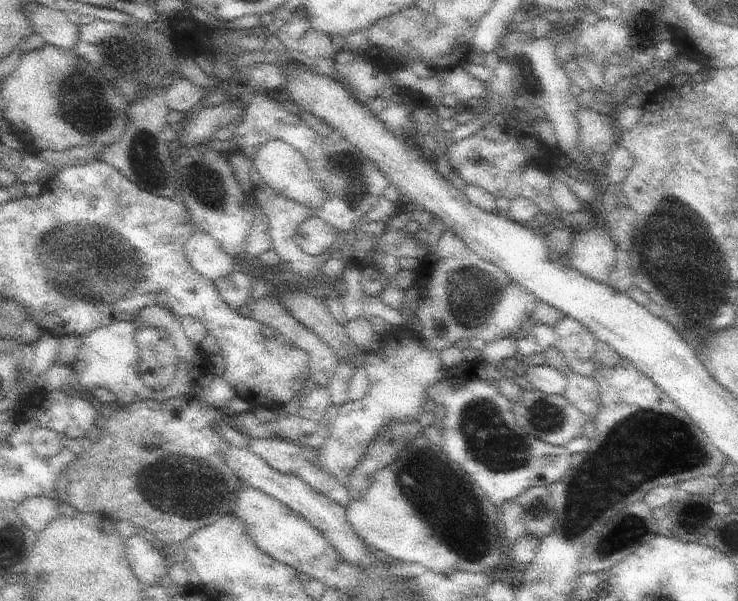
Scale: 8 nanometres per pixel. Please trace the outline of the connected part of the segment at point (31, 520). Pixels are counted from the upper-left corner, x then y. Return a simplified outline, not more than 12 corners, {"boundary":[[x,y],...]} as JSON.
{"boundary":[[59,499],[22,502],[15,512],[37,536],[61,514]]}

